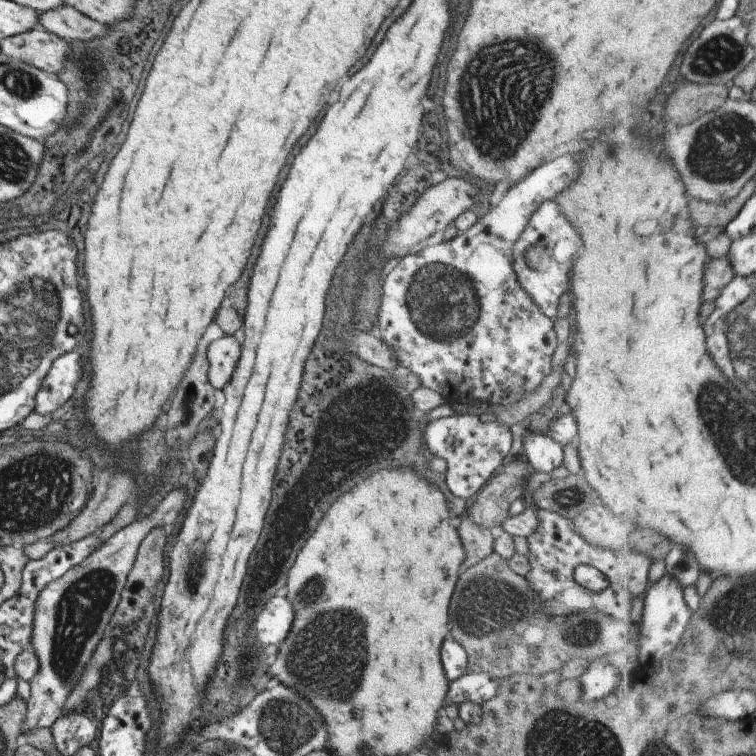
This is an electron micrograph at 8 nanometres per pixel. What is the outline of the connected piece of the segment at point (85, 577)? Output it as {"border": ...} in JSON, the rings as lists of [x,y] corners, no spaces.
{"border":[[[184,487],[172,489],[150,516],[142,521],[135,520],[114,534],[80,564],[69,568],[60,578],[50,581],[38,593],[31,650],[37,656],[39,667],[29,682],[31,697],[27,702],[23,734],[33,728],[51,728],[61,716],[66,698],[79,683],[81,674],[92,658],[102,635],[111,628],[113,614],[120,602],[128,573],[135,563],[139,544],[154,527],[174,526],[186,498],[188,496]]]}

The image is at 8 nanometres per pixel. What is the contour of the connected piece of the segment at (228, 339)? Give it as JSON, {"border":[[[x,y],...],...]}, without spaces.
{"border":[[[222,336],[210,342],[207,377],[215,389],[223,389],[228,384],[238,358],[240,358],[240,342],[234,336]]]}

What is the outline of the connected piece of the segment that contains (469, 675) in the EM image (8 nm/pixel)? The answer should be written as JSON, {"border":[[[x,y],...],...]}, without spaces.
{"border":[[[466,672],[460,678],[449,682],[444,708],[448,704],[460,706],[471,702],[482,705],[497,693],[500,681],[491,680],[486,672]]]}

